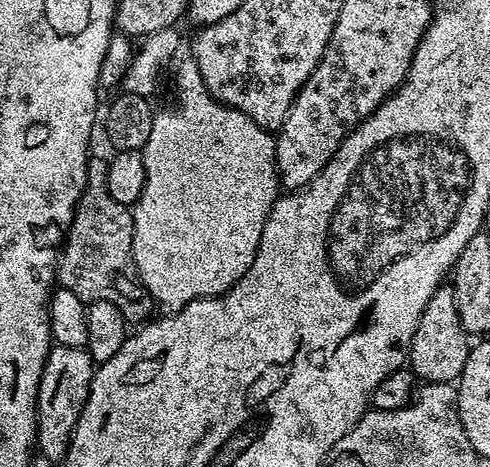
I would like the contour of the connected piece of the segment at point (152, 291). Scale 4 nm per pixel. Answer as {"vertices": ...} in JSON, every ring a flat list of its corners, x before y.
{"vertices":[[185,59,177,67,176,85,180,88,176,93,176,106,173,109,159,110,156,113,154,127,150,131,150,139,144,144,142,152,146,163,146,187,132,209,132,222,134,223,132,254,136,264,136,276,140,278,141,285,147,289,153,302,159,308,161,305,168,313,177,313,179,309,186,307,191,301,197,301,203,297,221,296,246,275,246,271,254,263,258,243,262,239,262,231,266,227,268,216,278,196,276,143,273,134,269,130,258,127,258,123,254,123,242,111,231,109,228,105,213,99,202,83,202,75,198,71,195,61]]}

